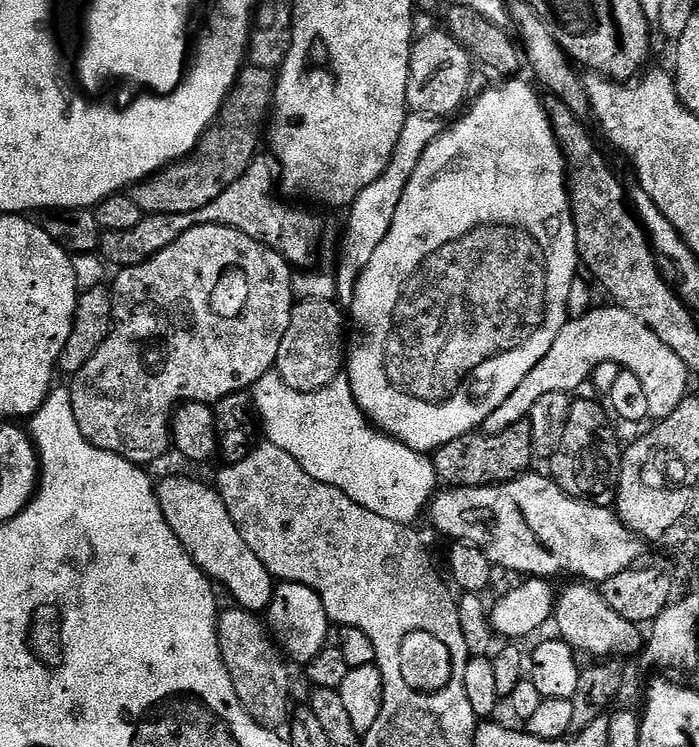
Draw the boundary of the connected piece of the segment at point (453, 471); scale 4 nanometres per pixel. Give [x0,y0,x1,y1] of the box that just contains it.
[434,424,534,488]

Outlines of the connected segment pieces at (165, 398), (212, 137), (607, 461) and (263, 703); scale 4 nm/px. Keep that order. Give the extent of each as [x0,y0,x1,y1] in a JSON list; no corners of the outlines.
[[70,224,294,466],[130,67,277,216],[550,399,623,508],[218,606,292,730]]

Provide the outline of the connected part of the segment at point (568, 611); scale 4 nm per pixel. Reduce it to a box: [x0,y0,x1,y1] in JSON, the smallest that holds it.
[554,582,646,658]

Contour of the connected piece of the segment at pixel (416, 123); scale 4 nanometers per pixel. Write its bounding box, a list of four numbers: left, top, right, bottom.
[336,113,444,307]

